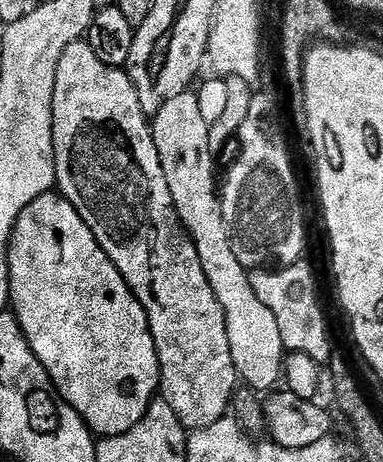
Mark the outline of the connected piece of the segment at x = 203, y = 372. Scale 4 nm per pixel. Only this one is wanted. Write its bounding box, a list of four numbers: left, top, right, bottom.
[52,42,240,430]

